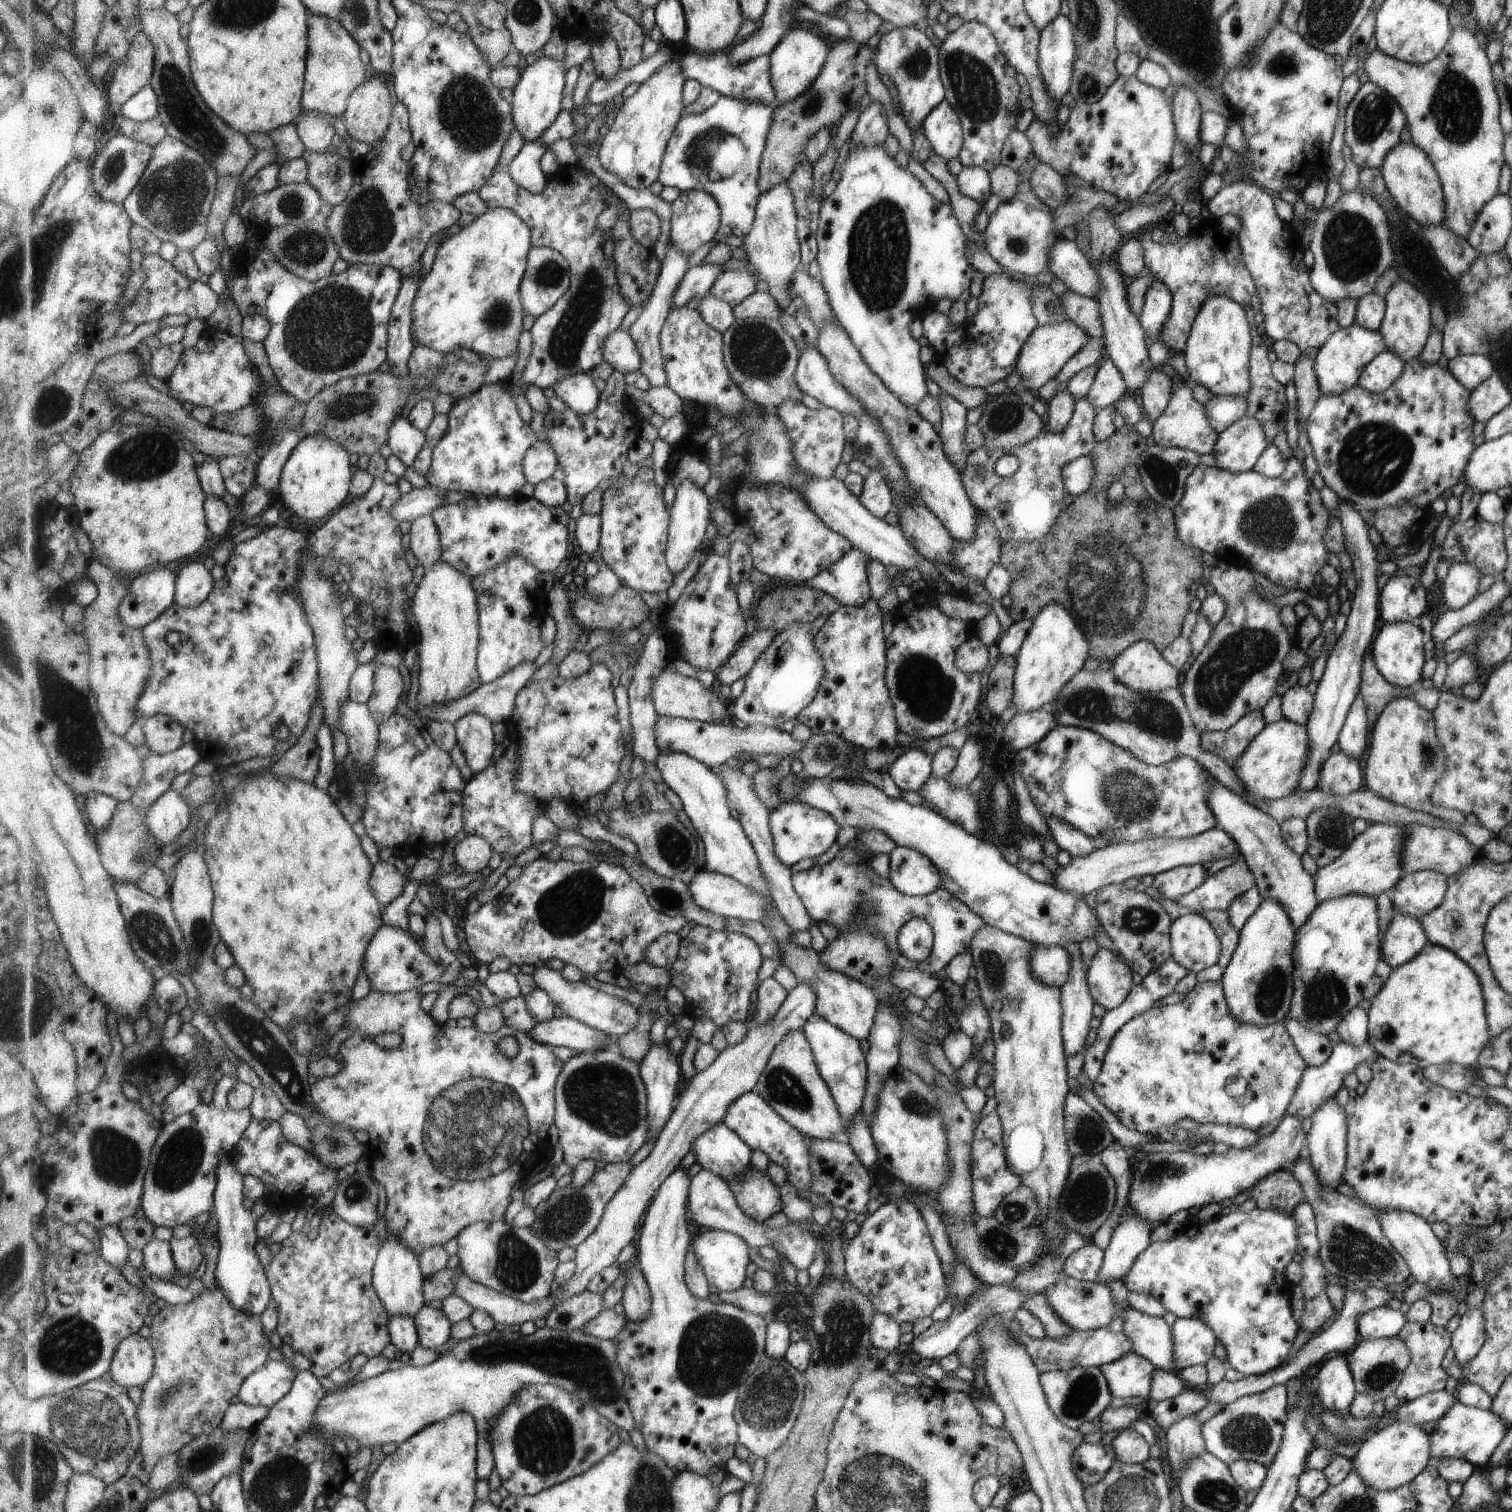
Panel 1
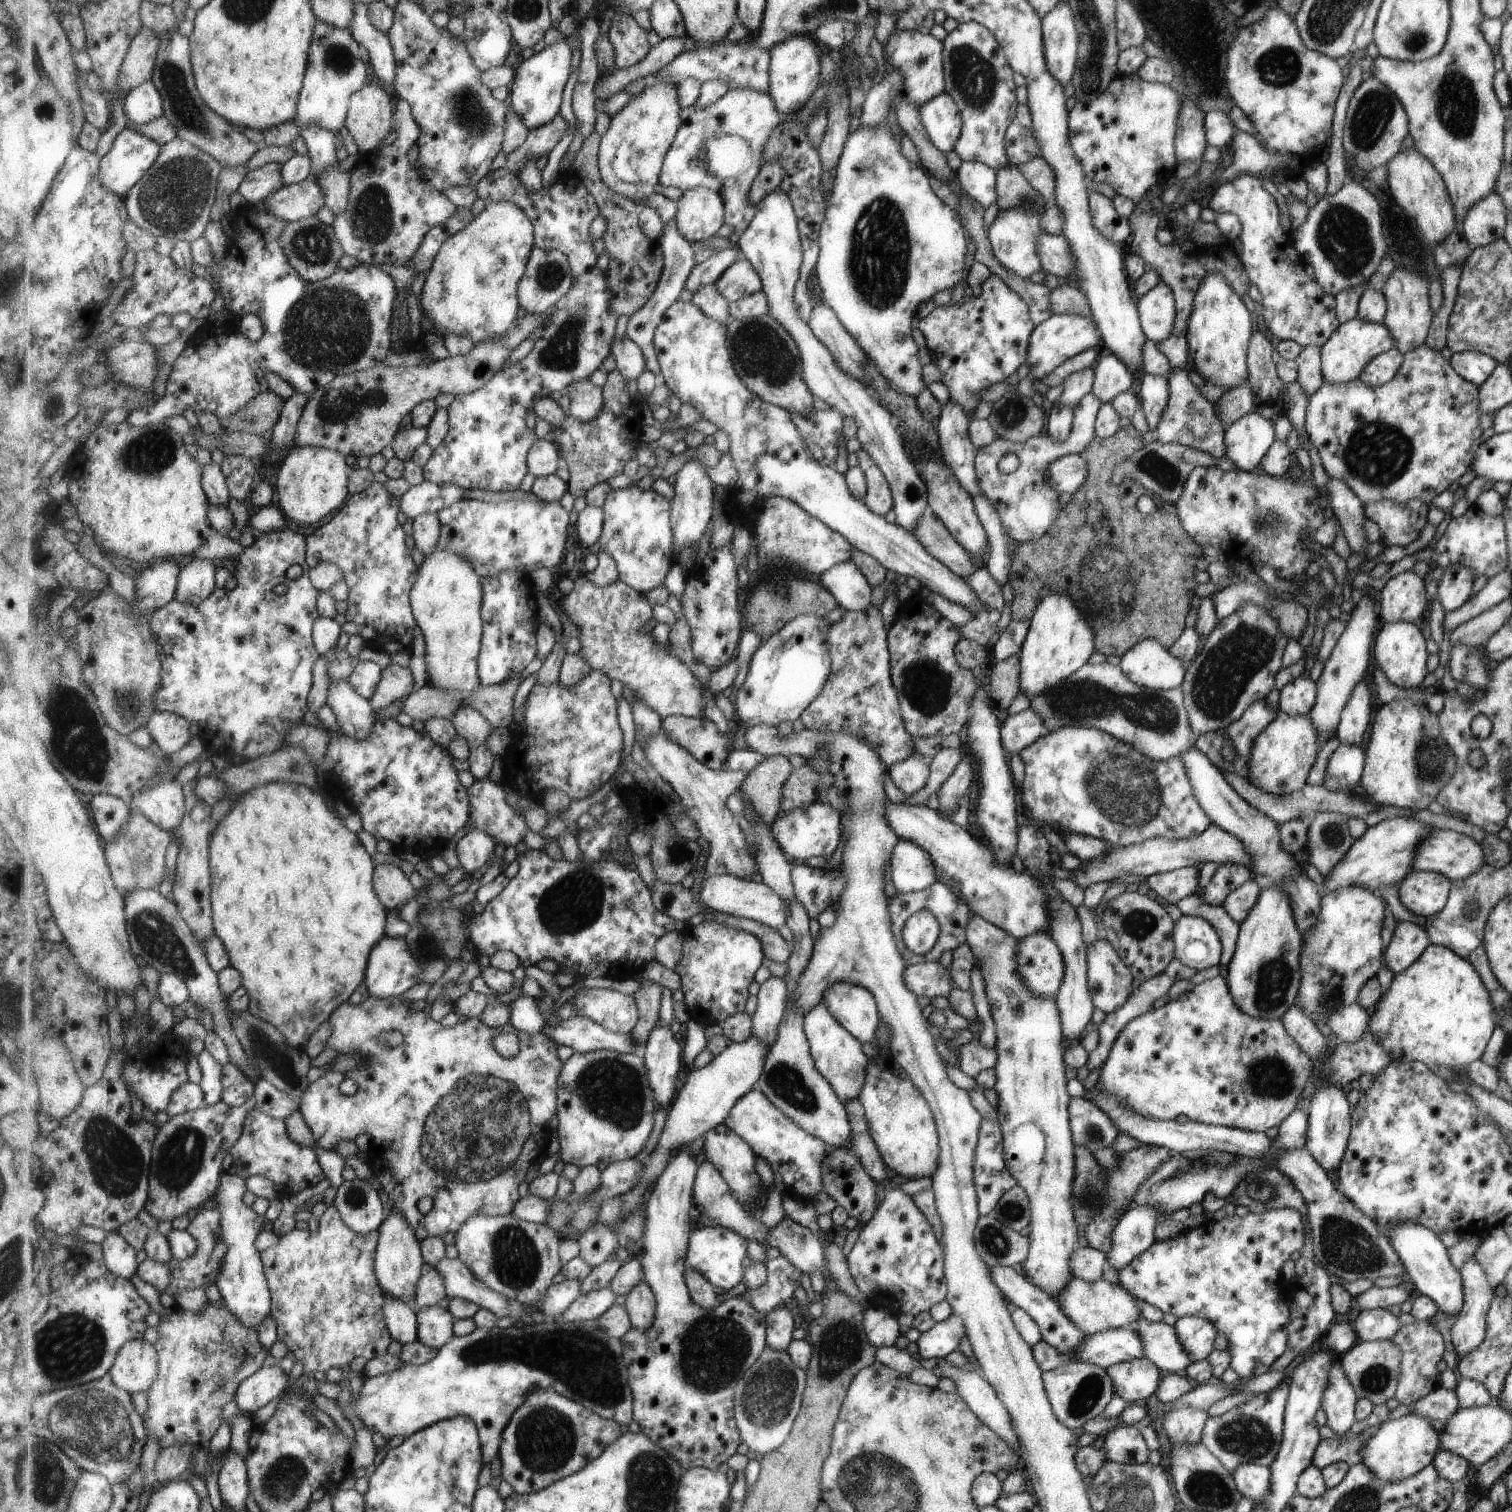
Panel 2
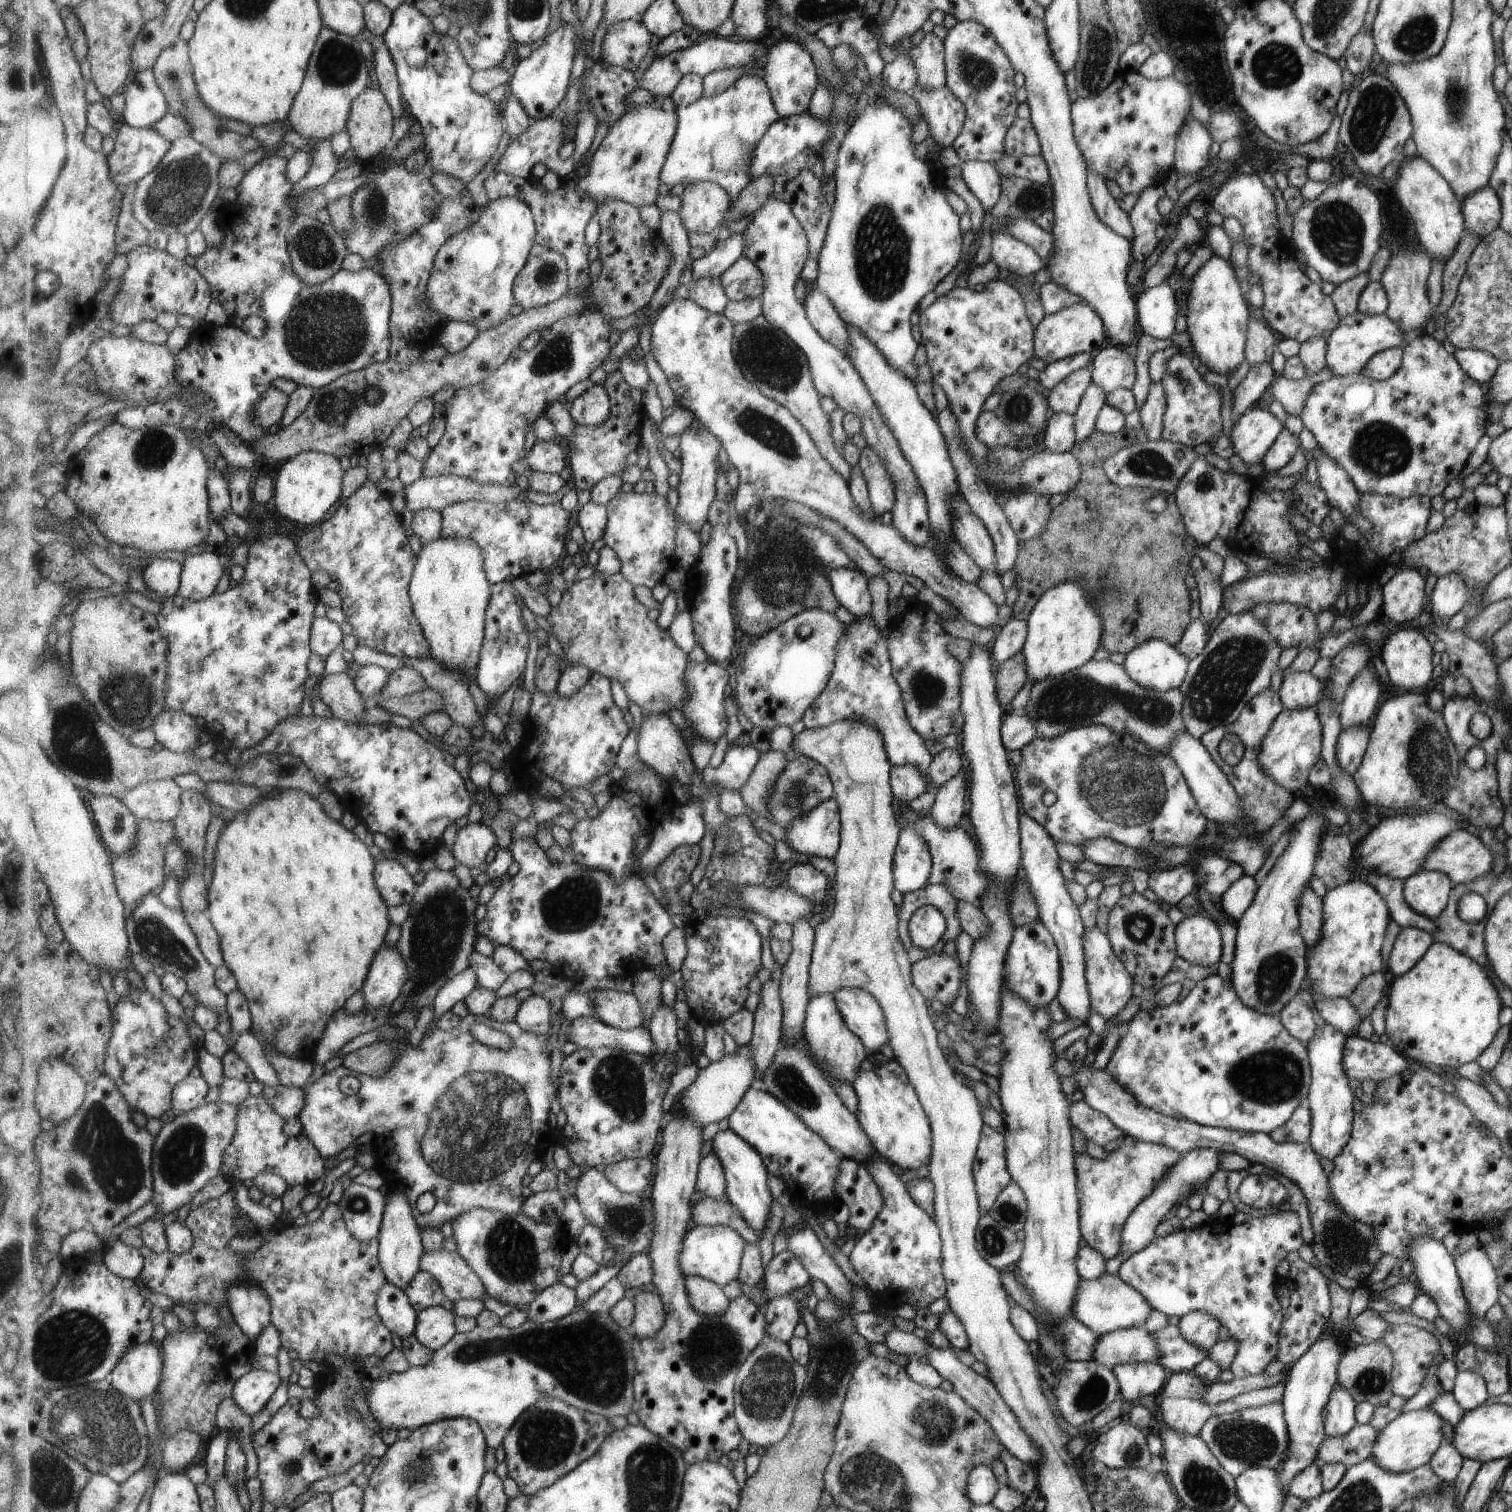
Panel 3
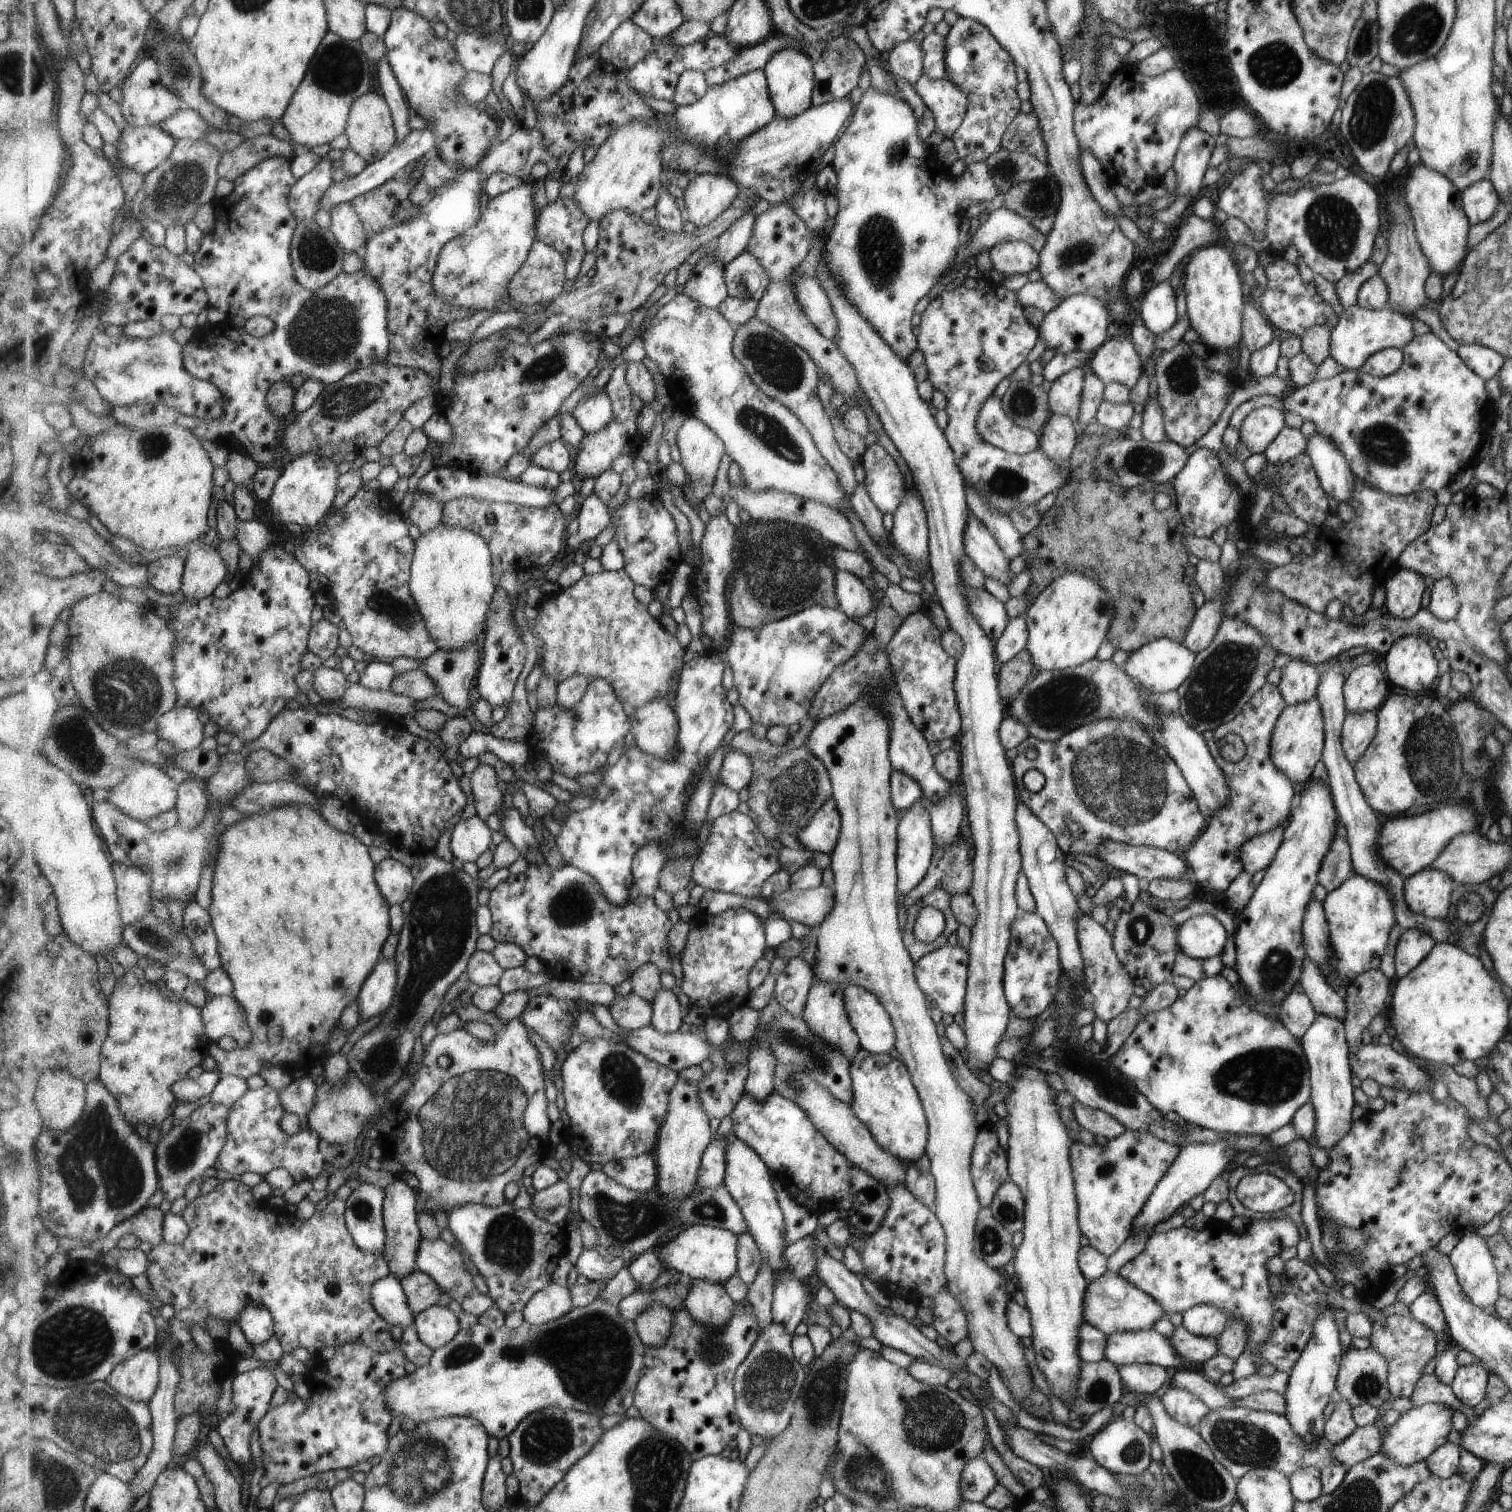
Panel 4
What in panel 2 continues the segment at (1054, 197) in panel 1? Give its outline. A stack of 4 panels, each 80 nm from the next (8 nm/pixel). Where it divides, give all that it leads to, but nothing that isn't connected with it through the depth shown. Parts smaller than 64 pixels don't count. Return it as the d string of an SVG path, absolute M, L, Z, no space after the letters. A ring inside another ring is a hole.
M1041 156L1031 158L1023 164L1017 164L1015 168L1021 172L1033 189L1043 196L1047 204L1053 203L1053 170L1047 166L1047 162Z

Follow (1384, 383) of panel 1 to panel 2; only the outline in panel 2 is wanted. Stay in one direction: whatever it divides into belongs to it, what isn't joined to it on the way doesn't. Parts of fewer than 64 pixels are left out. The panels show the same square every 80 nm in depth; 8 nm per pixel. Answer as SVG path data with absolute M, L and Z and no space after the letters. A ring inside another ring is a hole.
M1391 348L1375 357L1359 374L1358 380L1366 385L1380 386L1390 382L1402 367L1403 353Z

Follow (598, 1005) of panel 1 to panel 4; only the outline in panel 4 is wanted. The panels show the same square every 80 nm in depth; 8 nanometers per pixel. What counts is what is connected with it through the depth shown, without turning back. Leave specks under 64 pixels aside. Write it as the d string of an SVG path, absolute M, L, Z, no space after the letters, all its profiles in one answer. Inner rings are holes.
M634 992L623 996L617 995L609 1008L615 1022L626 1031L651 1025L653 1005Z

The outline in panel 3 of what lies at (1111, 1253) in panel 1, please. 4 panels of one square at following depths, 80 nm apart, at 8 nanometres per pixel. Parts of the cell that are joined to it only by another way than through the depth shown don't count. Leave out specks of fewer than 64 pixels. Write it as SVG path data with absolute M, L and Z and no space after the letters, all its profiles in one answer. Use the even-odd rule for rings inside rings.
M1193 1148L1181 1154L1175 1165L1171 1166L1167 1177L1155 1186L1152 1191L1139 1205L1135 1206L1134 1212L1127 1218L1123 1228L1121 1229L1121 1246L1119 1246L1118 1253L1123 1259L1129 1258L1131 1254L1143 1250L1154 1238L1154 1229L1166 1217L1171 1215L1177 1203L1189 1197L1193 1190L1198 1190L1206 1184L1206 1181L1217 1170L1219 1160L1219 1152L1211 1148Z

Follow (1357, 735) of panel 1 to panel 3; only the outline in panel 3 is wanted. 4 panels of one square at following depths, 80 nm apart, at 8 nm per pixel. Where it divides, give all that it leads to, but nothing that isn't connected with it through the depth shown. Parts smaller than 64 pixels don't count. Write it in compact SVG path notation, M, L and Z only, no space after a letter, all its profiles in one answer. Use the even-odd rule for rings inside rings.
M1365 666L1353 681L1347 684L1343 701L1338 706L1341 727L1370 724L1369 720L1375 708L1378 709L1377 702L1383 689L1376 672L1373 673L1368 666Z

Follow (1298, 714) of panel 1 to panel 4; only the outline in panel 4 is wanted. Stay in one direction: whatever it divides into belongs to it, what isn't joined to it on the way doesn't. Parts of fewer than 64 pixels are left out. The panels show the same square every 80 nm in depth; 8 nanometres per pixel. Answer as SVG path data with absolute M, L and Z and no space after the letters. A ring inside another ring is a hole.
M1291 659L1281 669L1282 675L1277 687L1287 705L1300 703L1316 696L1319 679L1313 664L1305 660Z

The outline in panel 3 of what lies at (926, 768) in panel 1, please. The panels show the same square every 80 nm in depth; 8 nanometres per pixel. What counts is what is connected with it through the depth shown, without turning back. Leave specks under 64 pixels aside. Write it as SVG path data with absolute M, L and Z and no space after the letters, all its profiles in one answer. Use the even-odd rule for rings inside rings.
M895 766L890 770L890 792L902 808L926 790L926 778L915 766Z

